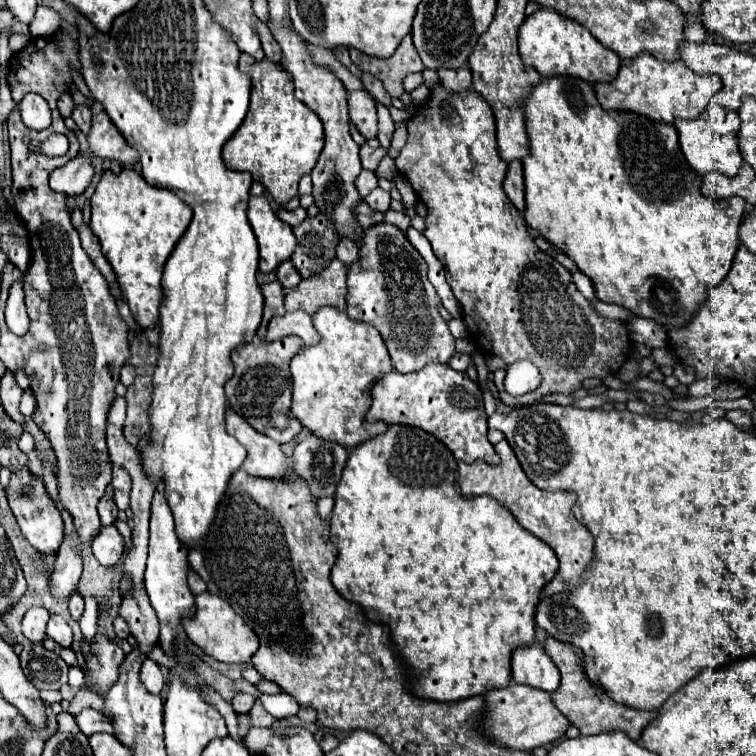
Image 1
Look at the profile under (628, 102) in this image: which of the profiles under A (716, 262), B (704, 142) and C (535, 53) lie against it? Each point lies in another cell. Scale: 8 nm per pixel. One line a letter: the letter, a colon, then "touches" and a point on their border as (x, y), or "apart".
A: touches (627, 109)
B: touches (693, 118)
C: touches (610, 79)

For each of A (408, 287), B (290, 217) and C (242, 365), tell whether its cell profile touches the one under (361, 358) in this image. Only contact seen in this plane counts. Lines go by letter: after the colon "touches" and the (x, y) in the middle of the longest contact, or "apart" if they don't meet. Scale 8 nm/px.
A: touches (377, 331)
B: apart
C: touches (291, 391)

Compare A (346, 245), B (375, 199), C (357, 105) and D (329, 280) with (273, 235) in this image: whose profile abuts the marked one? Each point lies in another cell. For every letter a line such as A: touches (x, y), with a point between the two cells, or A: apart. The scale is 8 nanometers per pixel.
A: apart
B: apart
C: apart
D: apart

